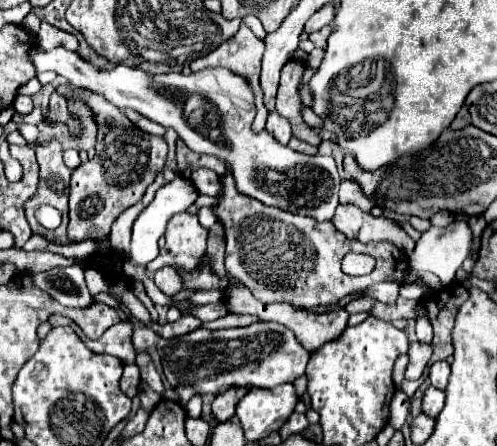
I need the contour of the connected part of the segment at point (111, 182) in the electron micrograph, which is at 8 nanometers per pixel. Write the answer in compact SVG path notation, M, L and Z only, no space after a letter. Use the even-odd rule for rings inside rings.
M62 84L56 91L70 98L84 98L96 114L98 142L96 156L72 172L70 182L70 224L68 242L104 240L110 236L112 222L130 206L142 200L146 188L154 182L156 174L164 168L168 146L164 138L152 136L136 128L114 104L106 102L100 94Z

